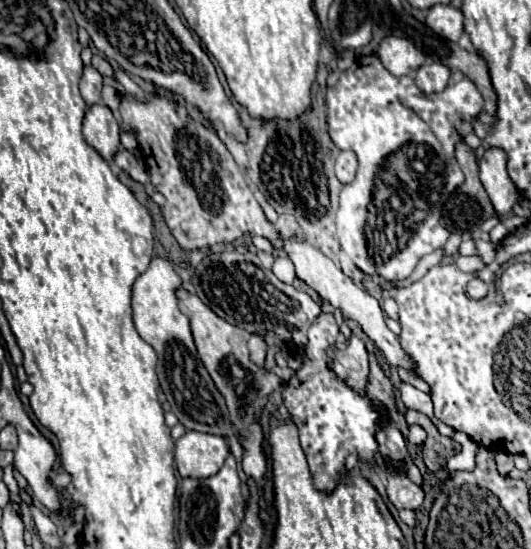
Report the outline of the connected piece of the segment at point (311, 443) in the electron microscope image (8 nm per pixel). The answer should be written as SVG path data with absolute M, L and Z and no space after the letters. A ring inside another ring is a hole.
M321 313L321 317L311 325L309 329L309 343L303 347L305 363L301 369L295 371L295 377L283 385L283 399L285 407L291 413L295 425L299 427L301 447L307 455L309 469L315 477L315 485L321 491L331 491L341 477L341 471L345 469L345 457L349 453L357 453L361 459L369 459L375 463L379 457L377 453L377 441L375 431L383 423L383 413L373 407L371 399L381 401L387 411L393 409L395 397L393 397L393 383L379 367L377 359L371 355L371 377L367 385L367 397L357 395L353 389L349 389L329 367L329 357L325 353L327 347L335 345L339 327L333 315ZM339 443L341 443L341 455L339 455Z

